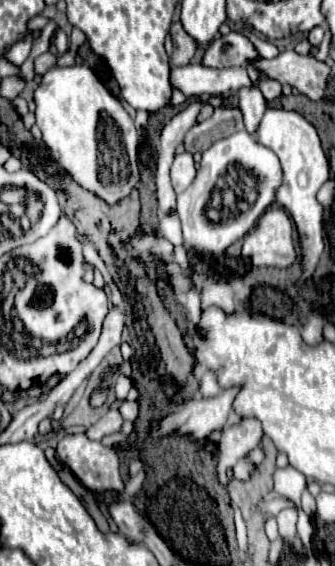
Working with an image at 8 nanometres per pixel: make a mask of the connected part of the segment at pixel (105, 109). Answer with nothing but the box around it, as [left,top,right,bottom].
[35,65,139,205]

